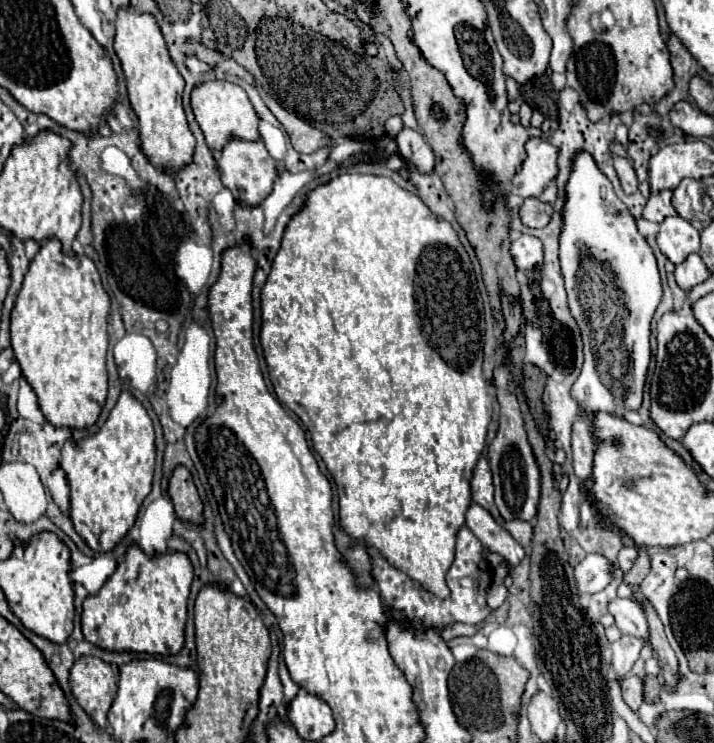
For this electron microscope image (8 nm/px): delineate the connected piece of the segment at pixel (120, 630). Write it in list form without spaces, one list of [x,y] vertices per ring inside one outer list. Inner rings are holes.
[[[139,544],[127,548],[125,560],[97,594],[83,602],[81,628],[89,642],[107,650],[147,654],[177,654],[185,640],[187,598],[193,582],[193,564],[185,552],[145,554]],[[125,598],[121,604],[119,600]]]

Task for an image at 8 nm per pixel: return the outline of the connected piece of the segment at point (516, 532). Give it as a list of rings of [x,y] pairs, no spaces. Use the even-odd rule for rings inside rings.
[[[499,517],[496,521],[503,524],[503,528],[509,530],[511,536],[513,536],[515,540],[519,540],[525,548],[531,544],[533,526],[531,526],[529,522],[519,522],[519,520],[511,520],[511,522],[507,522],[507,520],[504,520],[502,517]]]

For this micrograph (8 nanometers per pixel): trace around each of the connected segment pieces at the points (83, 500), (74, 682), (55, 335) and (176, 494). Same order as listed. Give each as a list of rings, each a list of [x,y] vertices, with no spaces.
[[[123,390],[99,432],[83,440],[67,440],[61,448],[61,468],[69,480],[71,520],[77,534],[97,552],[109,552],[135,524],[137,512],[151,492],[155,470],[155,430],[147,410]]]
[[[81,656],[71,666],[69,684],[73,696],[99,726],[107,722],[111,698],[115,696],[115,682],[117,678],[111,666],[97,656]]]
[[[57,238],[41,244],[11,312],[11,344],[23,376],[39,398],[45,420],[53,426],[91,426],[105,404],[109,306],[109,294],[89,256],[65,254]]]
[[[183,466],[175,468],[171,482],[169,482],[169,492],[173,498],[175,512],[181,520],[191,522],[193,526],[201,526],[205,522],[203,500],[197,492],[197,486],[193,484],[193,478],[187,468],[183,468]]]

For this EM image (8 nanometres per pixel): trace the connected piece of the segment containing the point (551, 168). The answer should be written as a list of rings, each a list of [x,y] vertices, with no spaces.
[[[531,138],[525,144],[527,158],[521,170],[513,176],[509,192],[523,198],[537,198],[543,194],[545,186],[559,174],[557,154],[559,148],[543,138]]]

